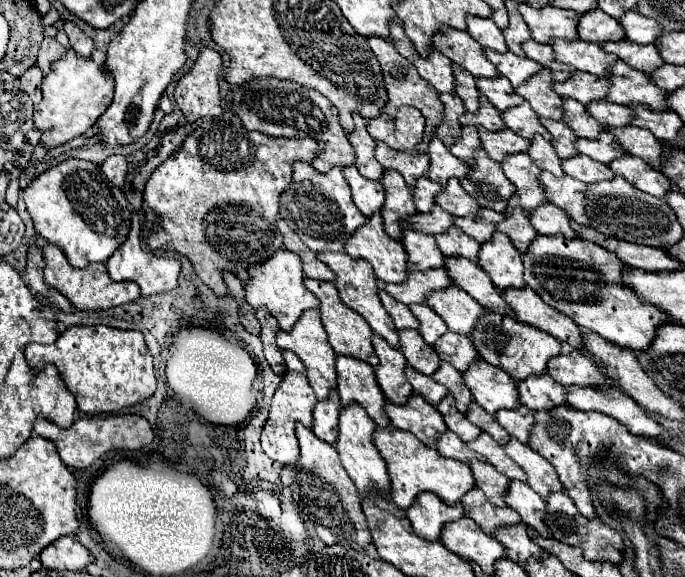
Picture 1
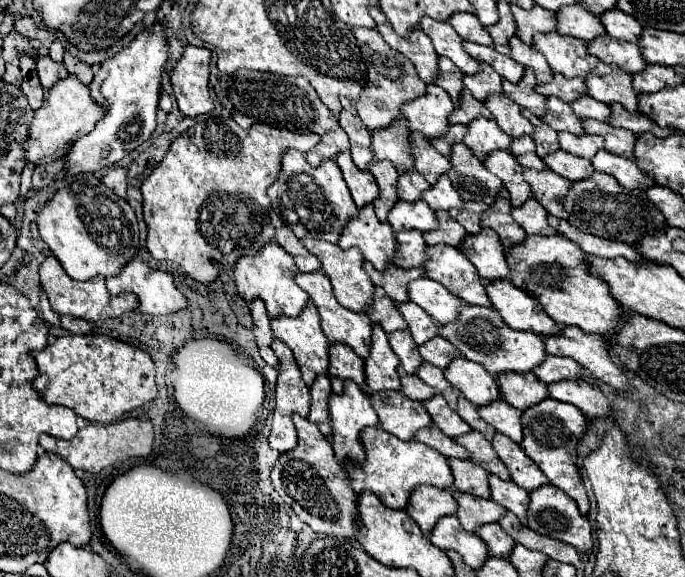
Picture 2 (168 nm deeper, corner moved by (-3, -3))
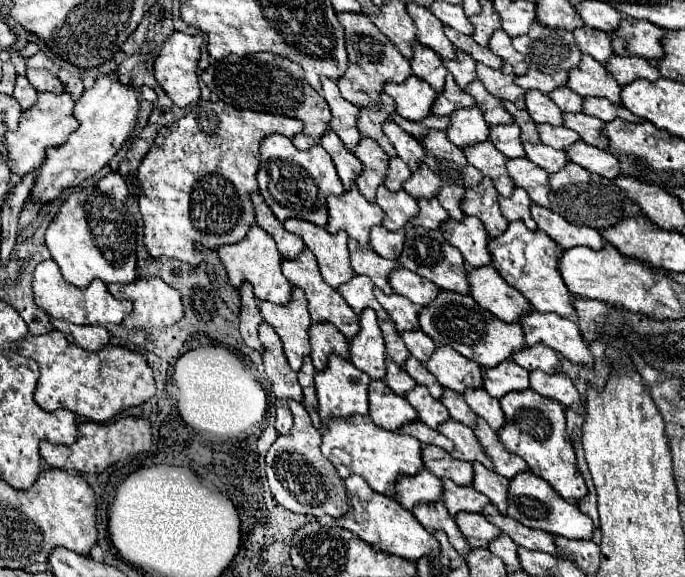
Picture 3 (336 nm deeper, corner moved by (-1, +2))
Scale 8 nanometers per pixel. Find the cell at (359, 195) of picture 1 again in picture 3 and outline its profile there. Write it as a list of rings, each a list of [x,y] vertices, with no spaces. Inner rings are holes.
[[[327,130],[325,136],[321,136],[321,142],[319,142],[319,144],[321,144],[321,146],[329,152],[329,156],[333,158],[333,164],[335,164],[335,168],[337,168],[339,180],[343,182],[345,190],[347,190],[349,186],[353,186],[353,184],[355,184],[355,178],[357,178],[357,172],[361,172],[361,162],[359,162],[359,158],[357,158],[353,152],[349,152],[349,150],[345,148],[345,144],[343,144],[331,130]]]

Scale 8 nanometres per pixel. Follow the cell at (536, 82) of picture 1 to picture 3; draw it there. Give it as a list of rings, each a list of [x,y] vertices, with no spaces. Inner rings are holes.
[[[477,62],[477,78],[485,84],[485,88],[501,98],[501,100],[511,100],[517,108],[525,106],[525,90],[515,86],[513,70],[509,64],[503,64],[499,70],[493,70],[481,62]]]

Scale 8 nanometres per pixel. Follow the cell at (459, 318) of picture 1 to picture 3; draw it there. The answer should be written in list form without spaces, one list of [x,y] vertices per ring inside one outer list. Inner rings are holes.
[[[395,268],[393,274],[389,274],[389,284],[391,284],[393,292],[409,298],[417,306],[427,306],[439,294],[437,286],[433,286],[419,274],[413,274],[405,268]]]

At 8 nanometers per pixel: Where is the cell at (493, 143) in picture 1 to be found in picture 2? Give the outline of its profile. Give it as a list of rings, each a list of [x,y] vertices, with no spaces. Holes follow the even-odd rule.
[[[479,117],[467,125],[467,135],[463,143],[473,149],[475,157],[479,161],[485,161],[485,157],[495,149],[509,149],[513,137],[507,135],[493,119]]]

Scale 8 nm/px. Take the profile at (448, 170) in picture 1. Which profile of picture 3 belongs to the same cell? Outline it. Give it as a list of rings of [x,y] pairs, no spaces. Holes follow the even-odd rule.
[[[393,120],[383,122],[383,132],[387,134],[393,148],[397,150],[397,156],[409,166],[411,172],[415,172],[423,160],[423,154],[425,154],[421,142],[417,138],[413,138],[411,134],[407,134],[405,130],[401,130]]]

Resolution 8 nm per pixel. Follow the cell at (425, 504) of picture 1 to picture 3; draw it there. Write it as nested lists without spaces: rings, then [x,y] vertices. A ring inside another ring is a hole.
[[[421,470],[415,476],[401,474],[401,478],[397,478],[395,484],[395,500],[407,510],[411,510],[417,502],[437,502],[441,494],[441,480],[429,470]]]

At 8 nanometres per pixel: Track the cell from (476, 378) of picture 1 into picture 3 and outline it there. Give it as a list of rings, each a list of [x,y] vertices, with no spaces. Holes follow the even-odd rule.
[[[439,346],[425,362],[425,368],[439,380],[443,388],[465,392],[467,388],[481,388],[481,368],[477,362],[469,362],[447,346]]]

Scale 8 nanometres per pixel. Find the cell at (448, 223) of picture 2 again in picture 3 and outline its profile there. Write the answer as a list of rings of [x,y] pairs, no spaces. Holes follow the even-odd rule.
[[[421,198],[417,200],[417,204],[419,214],[409,220],[413,226],[425,226],[429,230],[435,230],[445,218],[449,218],[449,214],[445,214],[445,208],[441,208],[437,198]]]

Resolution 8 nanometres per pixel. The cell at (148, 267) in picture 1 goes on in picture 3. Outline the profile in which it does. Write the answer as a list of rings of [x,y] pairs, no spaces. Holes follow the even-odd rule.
[[[137,278],[131,284],[109,284],[107,286],[109,292],[117,298],[117,300],[131,300],[133,302],[133,312],[121,322],[123,328],[155,328],[155,330],[163,330],[169,328],[173,324],[177,324],[183,318],[183,304],[181,304],[181,296],[177,294],[177,290],[173,290],[169,284],[165,284],[161,278]]]

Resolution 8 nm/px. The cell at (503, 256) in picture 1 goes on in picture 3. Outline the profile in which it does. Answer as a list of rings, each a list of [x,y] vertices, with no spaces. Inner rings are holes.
[[[463,216],[463,220],[445,220],[441,222],[439,230],[443,232],[445,240],[455,246],[465,262],[469,262],[473,268],[491,264],[491,254],[487,252],[487,240],[485,228],[481,226],[481,220],[473,216]]]

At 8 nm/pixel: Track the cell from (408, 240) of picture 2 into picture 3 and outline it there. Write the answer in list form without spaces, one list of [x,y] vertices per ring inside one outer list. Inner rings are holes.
[[[373,226],[373,228],[371,228],[371,236],[369,236],[369,246],[371,246],[381,258],[395,260],[397,254],[401,254],[403,238],[405,238],[405,230],[389,232],[389,230],[385,230],[383,226]]]

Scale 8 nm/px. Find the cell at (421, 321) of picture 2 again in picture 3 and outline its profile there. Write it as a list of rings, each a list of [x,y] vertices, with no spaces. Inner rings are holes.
[[[375,288],[375,298],[379,300],[379,304],[387,310],[389,318],[393,320],[395,328],[399,332],[403,330],[417,330],[419,322],[417,322],[417,306],[413,306],[407,298],[399,296],[399,294],[381,294],[381,290]]]

